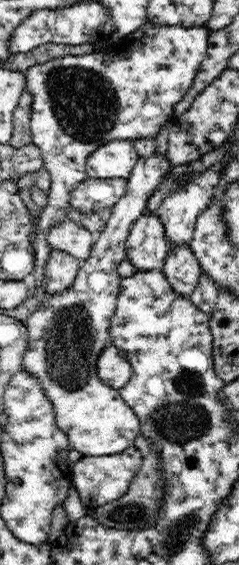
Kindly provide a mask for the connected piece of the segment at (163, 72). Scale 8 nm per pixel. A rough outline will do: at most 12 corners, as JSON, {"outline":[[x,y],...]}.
{"outline":[[145,23],[25,70],[50,172],[35,286],[89,154],[157,138],[207,54],[203,27]]}

